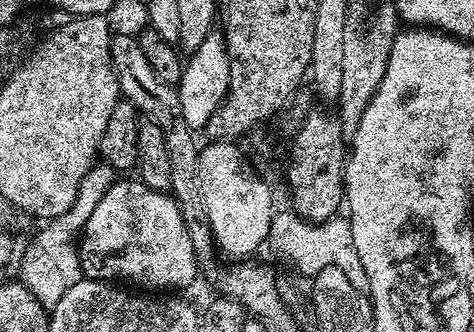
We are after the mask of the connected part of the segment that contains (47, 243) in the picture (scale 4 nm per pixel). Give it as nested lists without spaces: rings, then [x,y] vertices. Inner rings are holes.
[[[96,162],[94,167],[89,169],[89,173],[85,173],[85,177],[79,186],[77,193],[77,201],[73,201],[71,208],[61,217],[44,222],[43,227],[39,231],[39,236],[32,241],[27,247],[27,252],[23,255],[23,260],[19,263],[18,278],[27,286],[29,293],[33,293],[33,297],[37,297],[37,301],[41,301],[41,305],[48,309],[57,305],[57,301],[61,301],[61,296],[65,294],[65,289],[69,289],[69,285],[73,285],[83,275],[83,270],[79,264],[79,244],[77,240],[80,238],[83,226],[89,221],[89,213],[93,213],[93,209],[97,209],[97,201],[101,201],[101,197],[105,197],[105,193],[117,181],[117,172],[105,162]]]

